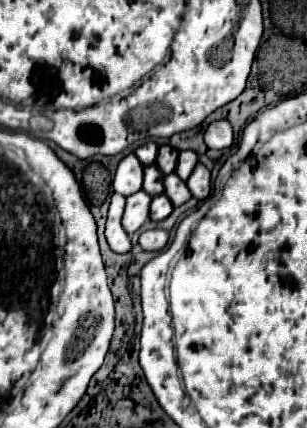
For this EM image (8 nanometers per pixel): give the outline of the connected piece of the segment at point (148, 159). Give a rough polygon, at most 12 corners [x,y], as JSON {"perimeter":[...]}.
{"perimeter":[[153,141],[135,149],[143,165],[157,159],[157,145]]}

